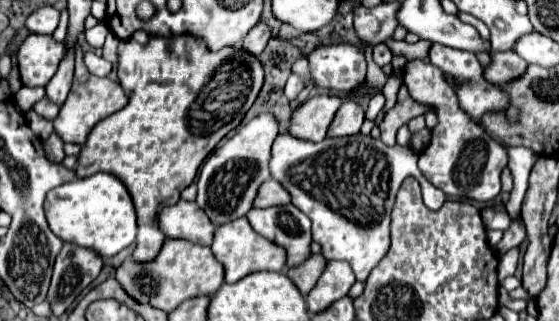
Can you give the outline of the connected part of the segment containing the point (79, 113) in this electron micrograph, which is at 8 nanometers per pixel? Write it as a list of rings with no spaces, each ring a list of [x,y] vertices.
[[[76,43],[75,50],[75,70],[74,70],[74,83],[72,83],[72,89],[68,93],[68,99],[66,103],[60,107],[60,113],[58,117],[54,119],[54,129],[58,131],[58,135],[66,141],[66,143],[78,143],[82,145],[88,137],[88,133],[92,131],[92,127],[102,121],[104,117],[120,111],[126,103],[128,103],[128,97],[126,93],[122,91],[120,83],[108,79],[108,77],[96,77],[92,75],[86,65],[84,65],[83,51]]]

